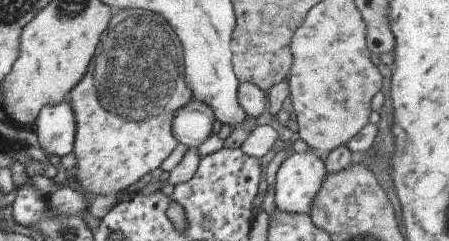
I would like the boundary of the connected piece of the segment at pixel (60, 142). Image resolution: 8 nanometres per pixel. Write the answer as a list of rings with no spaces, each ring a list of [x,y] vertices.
[[[69,101],[42,107],[34,121],[34,134],[45,155],[59,159],[72,152],[75,119]]]

